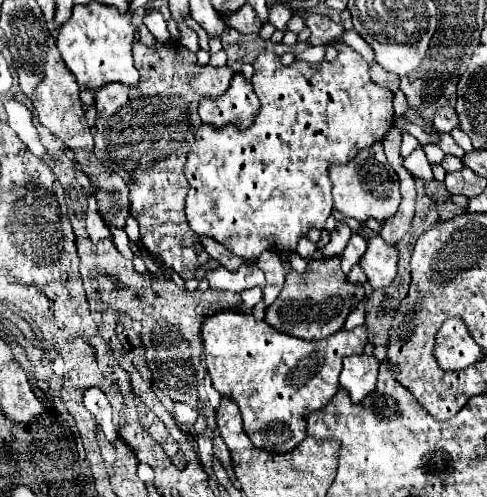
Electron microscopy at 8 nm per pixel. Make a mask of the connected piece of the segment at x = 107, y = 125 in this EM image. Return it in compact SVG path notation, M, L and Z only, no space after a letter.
M169 40L167 44L155 44L153 48L135 42L133 44L135 68L141 74L139 86L129 88L123 84L107 84L95 92L95 156L103 162L105 168L117 172L125 184L129 186L131 214L139 222L141 240L151 254L163 258L165 266L173 268L183 280L193 278L195 270L209 260L203 246L199 244L199 236L193 234L187 218L185 218L185 196L189 192L189 182L183 174L183 166L187 162L189 144L195 140L195 130L201 126L201 118L197 114L197 104L205 96L221 96L227 88L235 72L229 66L215 68L211 64L199 66L197 54L185 48L179 40Z

